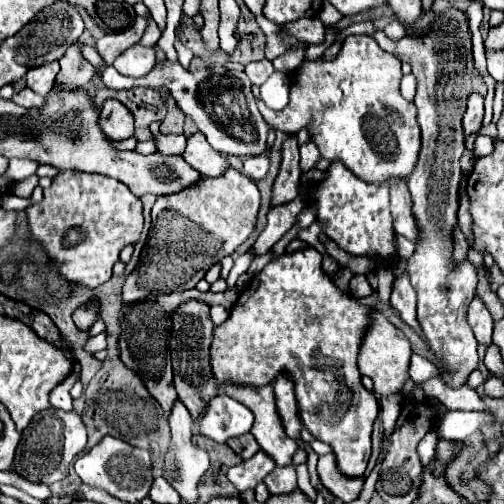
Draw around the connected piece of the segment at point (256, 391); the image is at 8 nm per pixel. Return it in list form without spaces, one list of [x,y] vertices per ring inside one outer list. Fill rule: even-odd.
[[[224,383],[224,393],[246,405],[256,415],[250,433],[256,437],[260,449],[266,451],[278,465],[290,465],[298,445],[284,433],[284,423],[278,415],[272,383],[266,387]]]

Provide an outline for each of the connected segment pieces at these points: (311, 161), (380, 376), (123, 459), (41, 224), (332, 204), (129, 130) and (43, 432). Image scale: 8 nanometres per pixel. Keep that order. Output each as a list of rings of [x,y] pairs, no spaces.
[[[312,141],[300,147],[300,169],[302,169],[302,173],[314,169],[318,161],[320,161],[320,153]]]
[[[378,311],[374,315],[372,327],[368,329],[368,335],[364,337],[364,343],[362,343],[362,349],[358,355],[360,373],[368,375],[374,381],[376,395],[386,397],[386,395],[396,395],[396,393],[404,391],[404,385],[410,379],[410,375],[408,375],[410,357],[412,357],[412,351],[410,351],[410,341],[406,339],[406,335],[398,327],[394,327],[390,321],[386,321],[384,315]]]
[[[106,435],[88,453],[80,455],[74,463],[74,469],[76,469],[76,475],[82,479],[82,483],[96,489],[104,489],[112,497],[126,503],[140,503],[148,495],[148,489],[152,483],[150,453],[144,449],[136,449],[128,445],[126,441],[116,439],[112,435]]]
[[[62,171],[54,177],[52,185],[44,189],[44,199],[32,207],[26,209],[28,215],[28,227],[36,241],[40,241],[48,253],[50,259],[54,259],[60,265],[60,273],[66,275],[66,279],[86,285],[90,289],[96,289],[98,285],[106,283],[112,277],[112,267],[120,259],[120,251],[126,245],[134,245],[140,239],[142,231],[142,201],[136,197],[124,183],[98,175],[98,173],[72,173]]]
[[[340,161],[328,169],[328,177],[308,189],[308,199],[318,207],[318,219],[324,221],[324,233],[350,255],[378,255],[388,267],[394,267],[396,243],[390,215],[388,185],[364,183]]]
[[[106,99],[100,113],[102,131],[112,137],[112,141],[122,141],[134,135],[134,115],[116,99]]]
[[[50,407],[48,411],[40,411],[32,417],[30,425],[22,431],[22,439],[14,457],[14,471],[28,481],[34,483],[54,483],[62,481],[68,475],[70,461],[84,449],[86,445],[86,429],[76,413],[66,413]]]

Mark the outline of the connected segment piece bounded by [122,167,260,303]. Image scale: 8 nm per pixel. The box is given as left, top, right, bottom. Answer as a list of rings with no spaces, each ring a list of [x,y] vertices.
[[[228,167],[220,177],[204,177],[184,191],[162,195],[152,207],[150,233],[164,233],[162,239],[150,239],[140,255],[140,265],[126,277],[122,291],[124,303],[146,299],[148,295],[172,293],[196,287],[204,273],[214,263],[246,241],[252,233],[260,207],[260,193],[256,183],[236,169]]]

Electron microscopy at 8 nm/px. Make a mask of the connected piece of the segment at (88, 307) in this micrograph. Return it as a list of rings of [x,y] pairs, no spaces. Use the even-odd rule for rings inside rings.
[[[90,299],[88,303],[80,305],[80,307],[74,311],[72,319],[74,319],[74,323],[76,323],[78,329],[88,331],[88,329],[92,327],[92,323],[98,319],[98,315],[100,315],[100,301],[98,301],[98,299]]]

